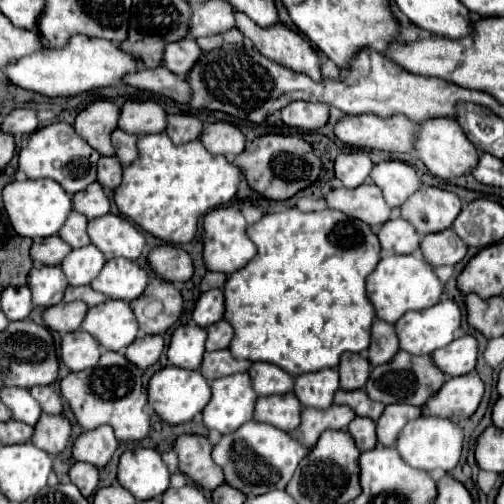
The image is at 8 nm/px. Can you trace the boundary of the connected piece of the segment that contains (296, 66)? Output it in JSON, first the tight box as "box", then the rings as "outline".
{"box":[236,12,322,80],"outline":[[[236,12],[236,24],[238,30],[270,60],[294,70],[308,74],[312,80],[322,80],[320,74],[320,58],[316,50],[310,46],[308,40],[304,40],[294,30],[288,30],[282,24],[262,28],[254,24],[246,14]]]}

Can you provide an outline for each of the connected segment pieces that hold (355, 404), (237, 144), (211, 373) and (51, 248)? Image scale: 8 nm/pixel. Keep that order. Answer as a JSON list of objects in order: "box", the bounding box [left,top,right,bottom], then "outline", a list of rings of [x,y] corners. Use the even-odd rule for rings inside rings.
[{"box":[334,390,384,420],"outline":[[[338,390],[334,394],[334,404],[350,406],[356,416],[366,416],[370,420],[378,420],[380,414],[384,412],[384,404],[370,400],[364,390],[352,390],[352,392]]]},{"box":[200,122,246,154],"outline":[[[214,122],[206,124],[200,142],[210,154],[240,154],[244,150],[246,140],[236,126],[228,122]]]},{"box":[200,350,252,382],"outline":[[[216,350],[216,352],[206,352],[200,372],[208,382],[212,382],[216,378],[230,376],[236,372],[248,372],[250,364],[252,364],[250,360],[232,358],[232,354],[228,350]]]},{"box":[30,236,72,266],"outline":[[[52,236],[52,238],[34,240],[34,244],[32,244],[32,248],[30,248],[30,256],[32,256],[32,260],[34,260],[36,264],[58,266],[70,250],[72,250],[72,248],[70,248],[60,236]]]}]

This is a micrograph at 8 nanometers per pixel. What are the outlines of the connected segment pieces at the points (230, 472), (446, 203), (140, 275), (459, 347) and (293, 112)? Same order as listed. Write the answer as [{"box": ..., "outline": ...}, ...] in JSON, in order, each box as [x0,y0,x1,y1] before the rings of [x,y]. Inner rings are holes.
[{"box":[212,420,308,498],"outline":[[[250,420],[242,424],[242,428],[230,434],[224,434],[220,442],[214,446],[212,458],[222,468],[226,476],[226,484],[230,484],[232,488],[238,488],[248,498],[252,498],[270,490],[284,490],[294,470],[298,468],[298,462],[306,456],[306,452],[308,452],[306,446],[290,438],[280,428]]]},{"box":[400,186,460,236],"outline":[[[422,186],[406,204],[402,204],[400,212],[422,236],[442,232],[448,230],[460,214],[460,198],[454,192],[436,186]]]},{"box":[90,258,148,302],"outline":[[[112,258],[104,264],[102,272],[90,282],[90,286],[102,292],[106,298],[130,302],[148,286],[148,274],[132,260]]]},{"box":[432,334,478,378],"outline":[[[470,334],[452,340],[446,348],[440,348],[432,356],[438,368],[442,368],[442,372],[446,372],[446,376],[450,378],[472,372],[476,366],[476,358],[478,358],[478,342]]]},{"box":[282,102,330,130],"outline":[[[290,102],[282,108],[282,120],[288,126],[300,130],[318,130],[330,118],[326,104],[312,104],[312,102]]]}]

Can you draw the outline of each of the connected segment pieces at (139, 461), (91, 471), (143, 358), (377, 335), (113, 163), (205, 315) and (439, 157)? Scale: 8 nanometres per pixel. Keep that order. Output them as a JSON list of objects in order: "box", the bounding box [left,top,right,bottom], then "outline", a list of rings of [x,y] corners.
[{"box":[118,448,170,500],"outline":[[[134,448],[120,456],[118,482],[132,492],[136,500],[150,500],[160,498],[166,492],[170,472],[156,450]]]},{"box":[68,462,98,496],"outline":[[[76,462],[70,472],[68,472],[70,480],[78,486],[78,490],[82,492],[82,496],[90,496],[92,492],[96,492],[98,488],[98,468],[86,462]]]},{"box":[124,336,164,368],"outline":[[[142,336],[142,338],[136,338],[124,352],[124,356],[132,362],[132,364],[138,364],[138,368],[148,368],[152,366],[160,354],[164,350],[164,340],[162,336]]]},{"box":[368,320,398,366],"outline":[[[374,320],[370,330],[370,348],[368,348],[368,360],[372,366],[386,364],[394,358],[398,352],[398,338],[394,332],[394,326],[382,320]]]},{"box":[98,156,122,190],"outline":[[[116,156],[98,160],[98,182],[102,184],[102,188],[110,190],[114,190],[122,182],[122,166]]]},{"box":[192,288,224,328],"outline":[[[214,288],[214,290],[204,292],[198,298],[194,312],[192,312],[192,318],[198,326],[208,328],[210,324],[222,320],[222,314],[224,314],[224,294],[222,294],[222,290]]]},{"box":[416,118,478,178],"outline":[[[438,118],[438,120],[426,120],[418,124],[416,134],[416,154],[426,164],[426,168],[440,178],[458,178],[470,172],[474,164],[478,164],[478,148],[466,140],[466,134],[462,132],[460,124],[454,118]]]}]

